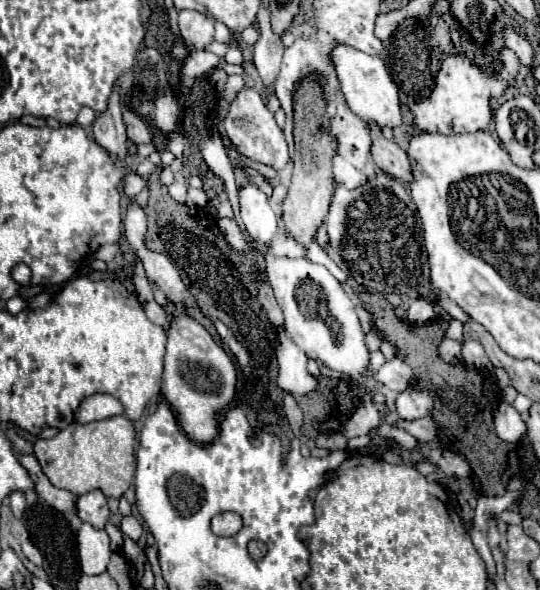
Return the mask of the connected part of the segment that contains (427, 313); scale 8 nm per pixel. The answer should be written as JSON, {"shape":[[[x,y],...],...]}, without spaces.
{"shape":[[[419,298],[419,300],[415,300],[415,302],[411,304],[407,316],[409,316],[409,322],[421,326],[421,324],[429,322],[429,320],[435,316],[435,312],[433,312],[433,308],[431,308],[429,302],[425,302],[423,298]]]}

